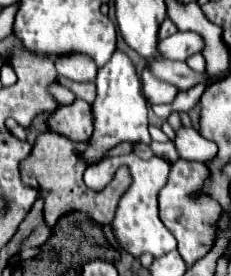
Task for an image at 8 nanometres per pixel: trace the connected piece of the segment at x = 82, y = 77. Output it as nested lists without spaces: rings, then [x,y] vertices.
[[[62,57],[56,61],[56,71],[60,77],[72,79],[76,83],[90,83],[96,79],[96,65],[92,65],[92,61],[88,61],[88,57]]]

